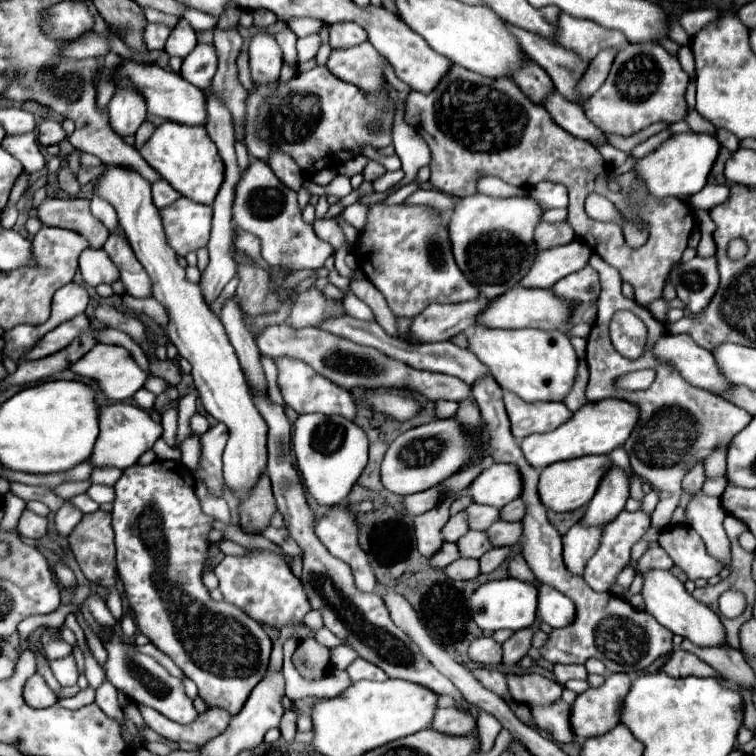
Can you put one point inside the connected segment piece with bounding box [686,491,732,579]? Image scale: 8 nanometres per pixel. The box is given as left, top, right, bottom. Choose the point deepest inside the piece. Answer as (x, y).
(705, 514)

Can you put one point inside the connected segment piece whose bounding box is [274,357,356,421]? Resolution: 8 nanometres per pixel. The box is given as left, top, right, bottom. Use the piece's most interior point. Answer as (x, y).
(307, 392)

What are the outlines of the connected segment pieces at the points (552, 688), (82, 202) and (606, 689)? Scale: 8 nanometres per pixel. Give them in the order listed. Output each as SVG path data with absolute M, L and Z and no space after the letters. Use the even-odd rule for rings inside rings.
M508 675L508 689L514 701L524 705L550 705L560 699L562 687L542 675Z
M46 197L36 207L36 217L48 227L66 227L76 233L84 233L90 247L102 247L108 237L108 229L92 215L88 199L54 199Z
M610 673L602 687L590 687L572 705L572 729L580 739L608 733L620 723L624 697L632 685L632 675Z

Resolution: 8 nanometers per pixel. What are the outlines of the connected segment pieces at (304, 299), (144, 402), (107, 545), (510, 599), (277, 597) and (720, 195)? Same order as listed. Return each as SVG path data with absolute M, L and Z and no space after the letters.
M316 287L304 291L304 293L296 293L296 303L292 307L290 313L290 327L300 329L300 327L316 327L318 321L324 321L326 317L338 317L344 313L342 303L332 303L326 301L322 291L318 291Z
M140 389L140 391L134 395L134 401L136 401L142 409L146 409L146 411L150 411L150 409L154 407L154 399L156 399L156 395L150 393L148 389Z
M94 511L82 517L82 521L70 533L70 549L82 569L82 573L96 585L114 589L116 583L116 549L114 549L114 531L112 515L106 511Z
M506 577L500 581L488 581L476 589L476 593L470 597L470 611L476 621L476 625L482 631L498 631L498 629L526 629L536 619L536 585L524 583L514 577Z
M254 551L246 557L224 557L214 573L220 579L220 591L228 603L242 607L250 617L256 617L256 621L268 623L276 629L290 623L302 623L304 615L312 609L308 607L302 583L292 575L286 561L274 553Z
M706 185L702 191L692 195L692 205L708 211L710 207L718 205L720 201L726 201L728 193L730 193L730 189L726 185Z

